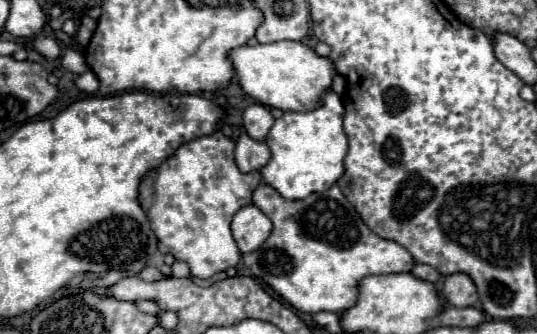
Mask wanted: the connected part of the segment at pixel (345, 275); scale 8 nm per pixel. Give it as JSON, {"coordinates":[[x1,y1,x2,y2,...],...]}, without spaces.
{"coordinates":[[262,183,254,193,254,205,270,217,274,229,264,245,260,245,260,249,244,255,244,263,254,277,264,279,280,297,284,297,298,311,312,315,320,311,340,313,356,305,358,287,364,277,390,271,410,271,414,267,414,257,402,245,396,245,390,239,382,239,366,227,356,209,348,205,338,185,332,185,328,191,322,193,312,193,310,197,300,201,288,201,270,185]]}

